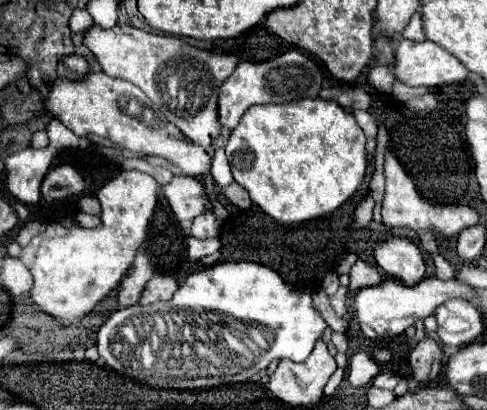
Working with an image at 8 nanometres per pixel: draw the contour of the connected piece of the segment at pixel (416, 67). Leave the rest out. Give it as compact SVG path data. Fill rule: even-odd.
M400 38L398 44L394 46L394 74L400 82L408 86L444 86L444 84L460 84L466 80L468 70L460 60L456 60L452 54L442 50L430 40L424 42L414 42Z

